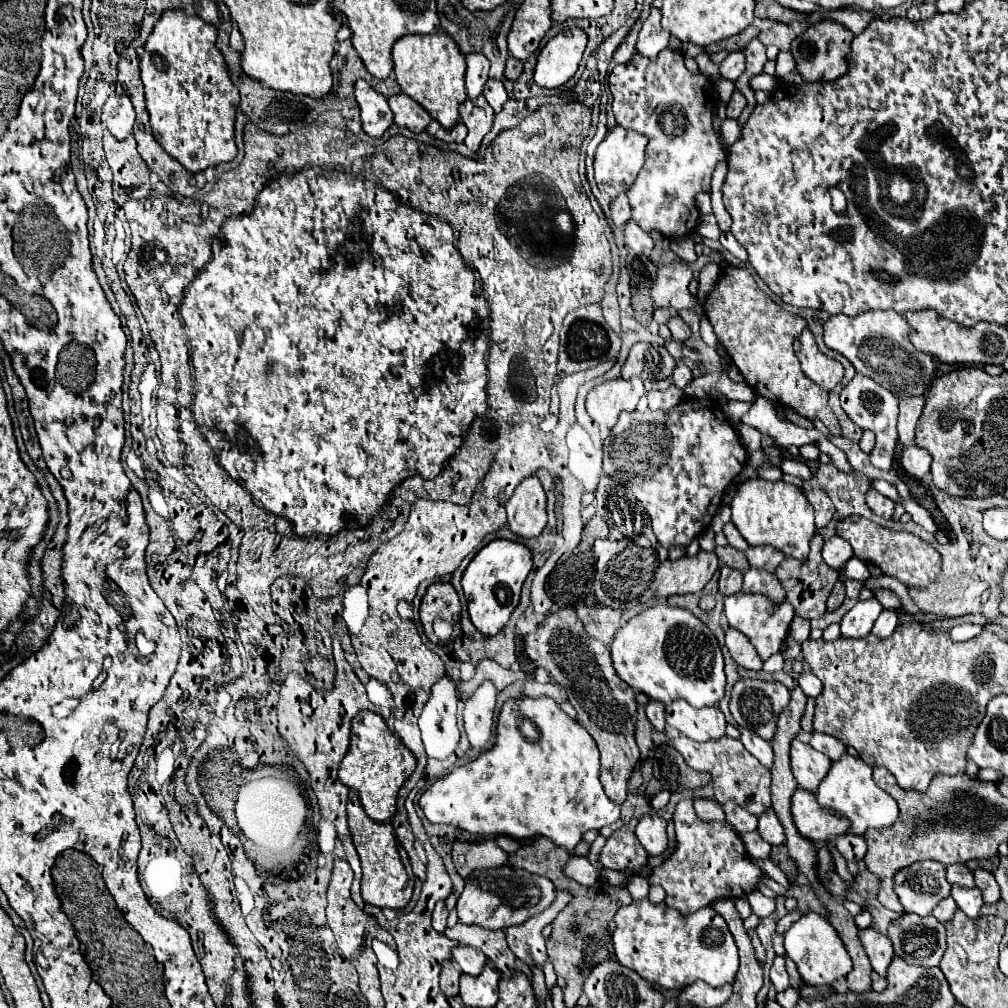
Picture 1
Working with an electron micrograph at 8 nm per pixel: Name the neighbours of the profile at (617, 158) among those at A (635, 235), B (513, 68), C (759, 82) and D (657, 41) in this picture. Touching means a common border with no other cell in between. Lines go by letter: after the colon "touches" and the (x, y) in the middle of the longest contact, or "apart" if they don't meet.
A: apart
B: apart
C: apart
D: apart

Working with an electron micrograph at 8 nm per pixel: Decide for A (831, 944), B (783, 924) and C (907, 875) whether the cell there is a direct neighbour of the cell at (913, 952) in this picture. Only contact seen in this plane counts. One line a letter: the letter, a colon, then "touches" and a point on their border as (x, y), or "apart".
A: apart
B: apart
C: touches (917, 914)

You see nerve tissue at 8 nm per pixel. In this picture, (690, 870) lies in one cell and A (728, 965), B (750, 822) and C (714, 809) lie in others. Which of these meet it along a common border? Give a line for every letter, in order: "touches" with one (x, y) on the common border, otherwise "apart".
A: touches (684, 912)
B: touches (732, 827)
C: touches (703, 820)

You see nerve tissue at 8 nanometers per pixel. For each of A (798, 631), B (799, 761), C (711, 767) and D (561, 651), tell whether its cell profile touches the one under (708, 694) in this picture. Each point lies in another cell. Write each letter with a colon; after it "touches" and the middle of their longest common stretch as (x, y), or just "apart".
A: apart
B: apart
C: apart
D: touches (616, 672)

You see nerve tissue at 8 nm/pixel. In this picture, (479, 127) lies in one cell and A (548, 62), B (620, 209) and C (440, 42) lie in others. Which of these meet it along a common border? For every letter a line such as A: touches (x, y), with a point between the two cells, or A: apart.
A: apart
B: apart
C: touches (458, 109)

